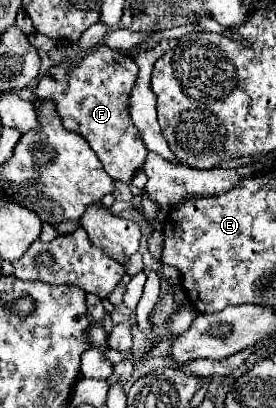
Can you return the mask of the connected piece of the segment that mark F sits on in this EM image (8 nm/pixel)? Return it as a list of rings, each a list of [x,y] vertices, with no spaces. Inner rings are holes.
[[[105,43],[91,49],[79,61],[63,59],[59,65],[53,65],[45,77],[33,87],[37,103],[53,101],[55,111],[61,117],[61,123],[67,131],[79,133],[97,153],[105,171],[123,183],[131,183],[133,175],[143,169],[147,149],[135,125],[131,125],[129,113],[129,91],[137,77],[137,65],[131,55],[109,49]]]

